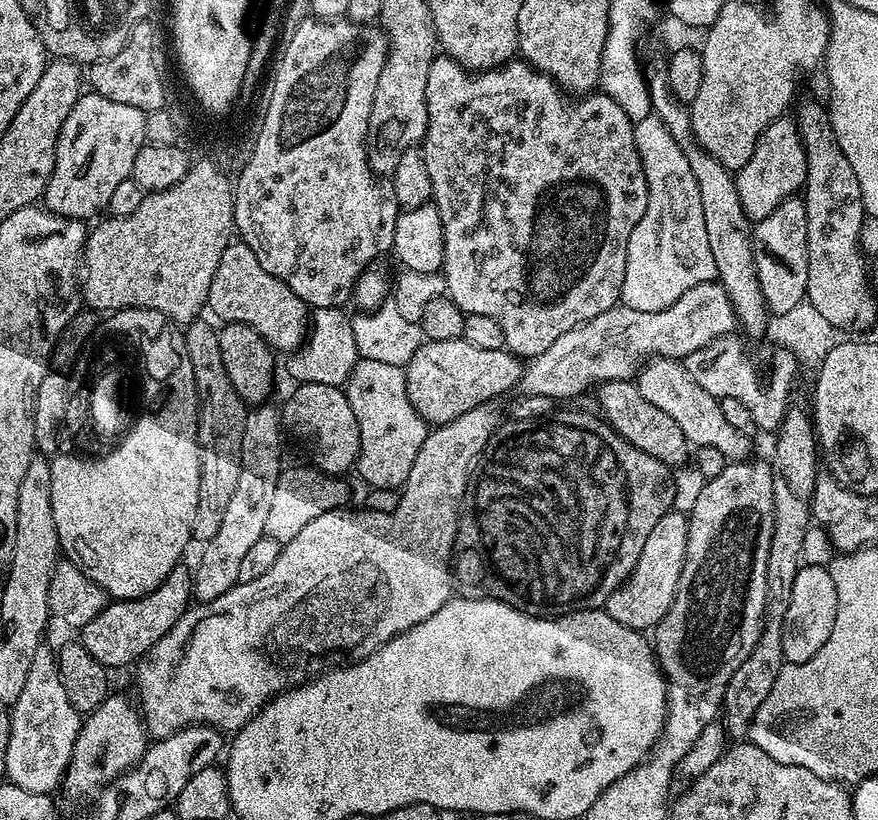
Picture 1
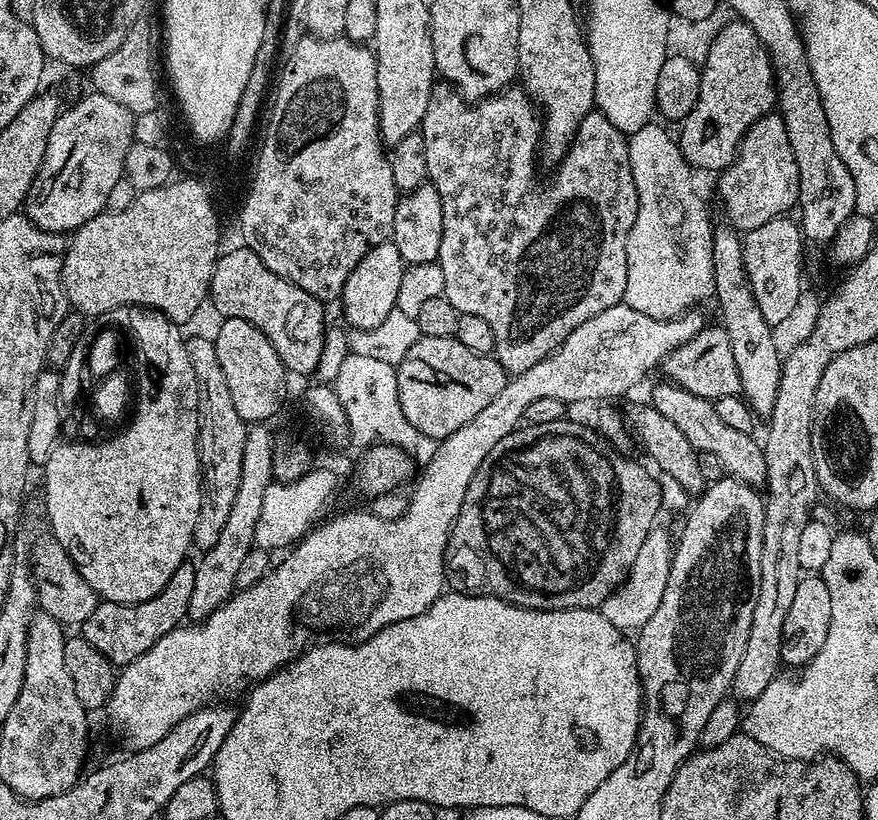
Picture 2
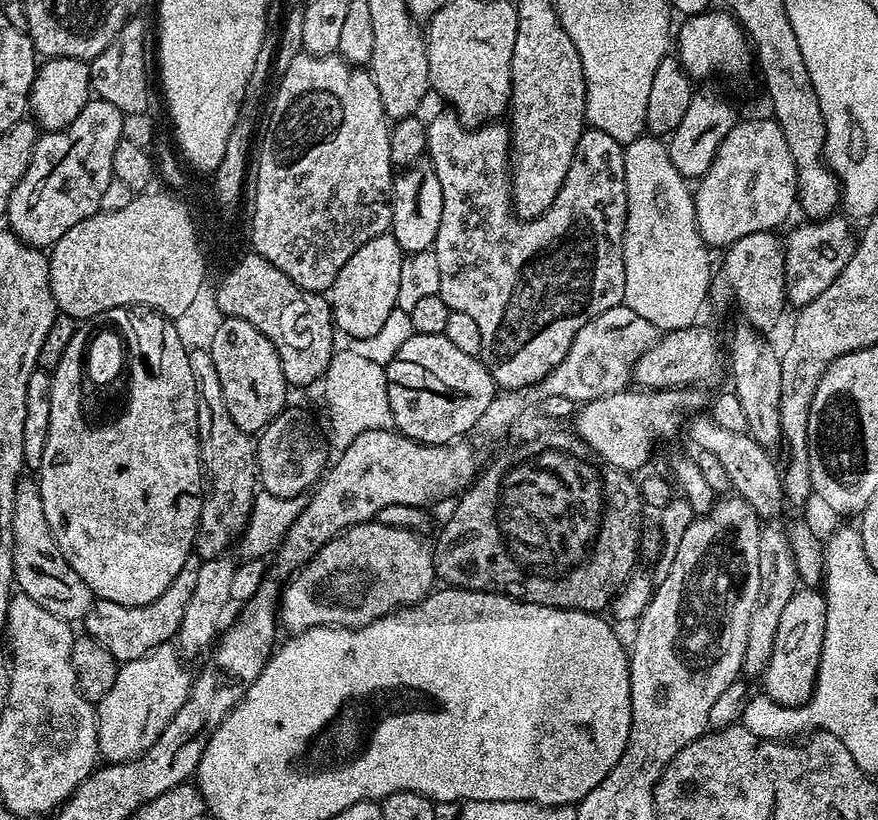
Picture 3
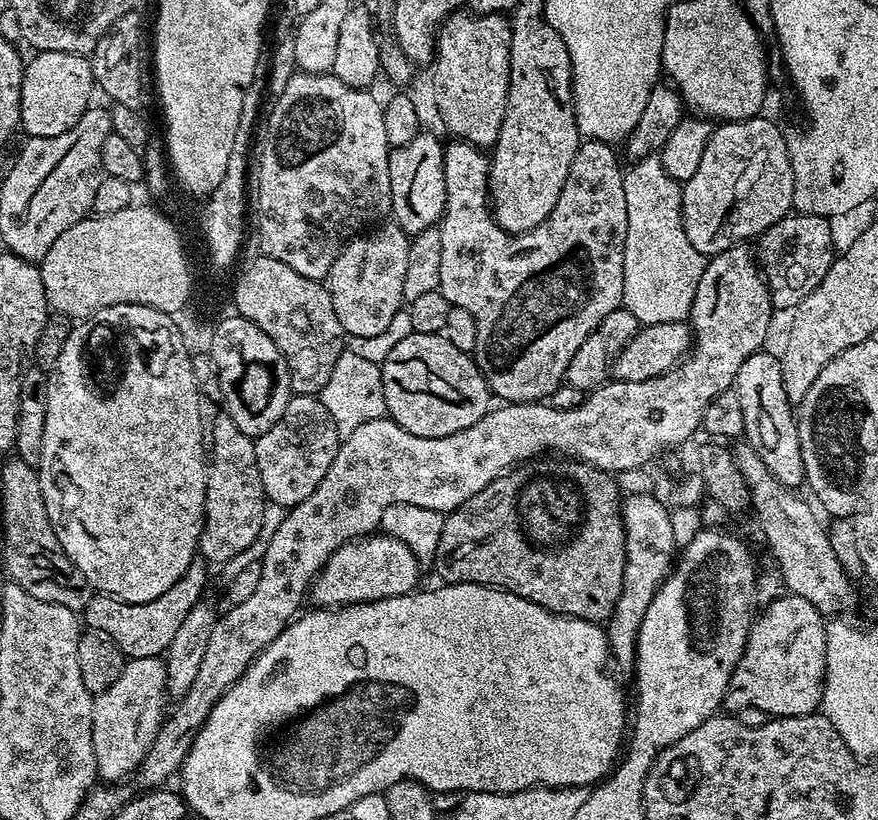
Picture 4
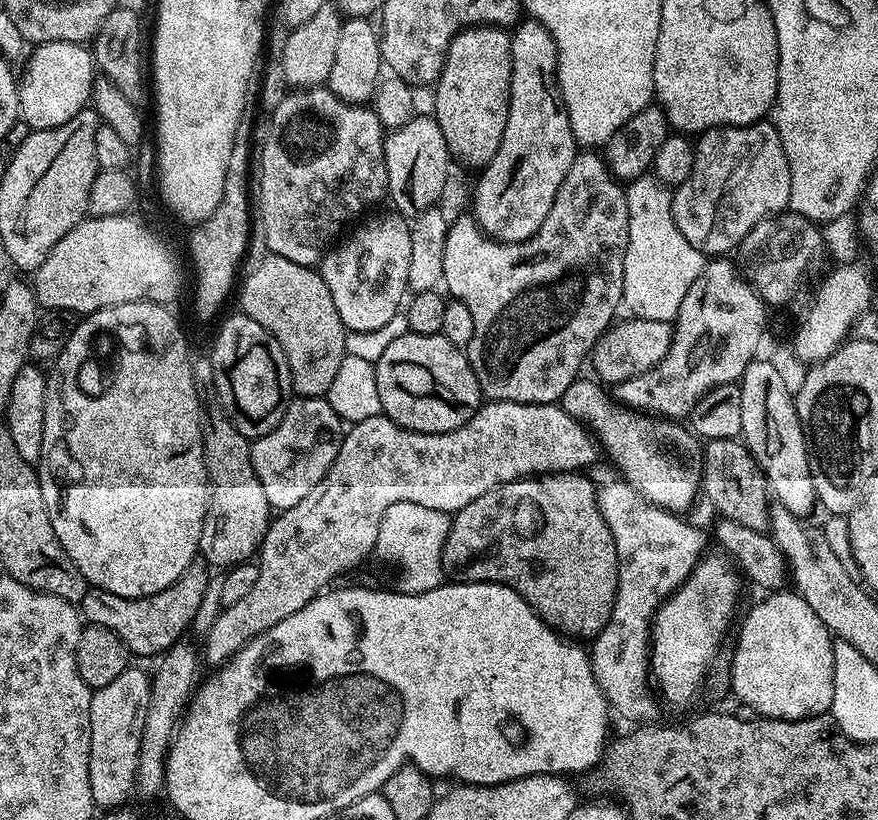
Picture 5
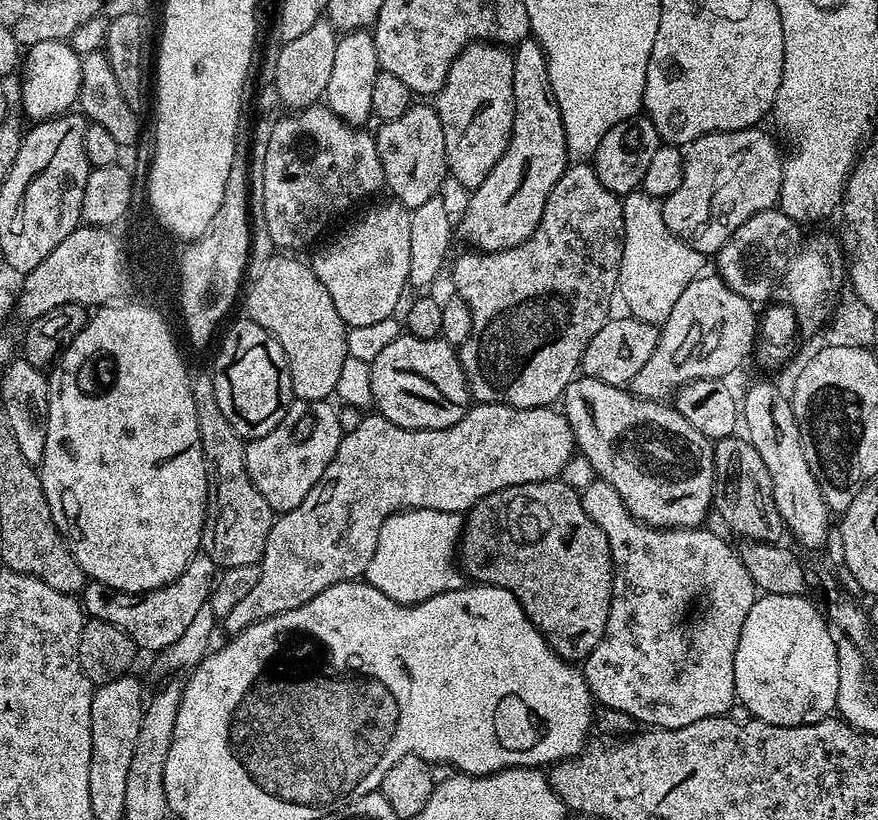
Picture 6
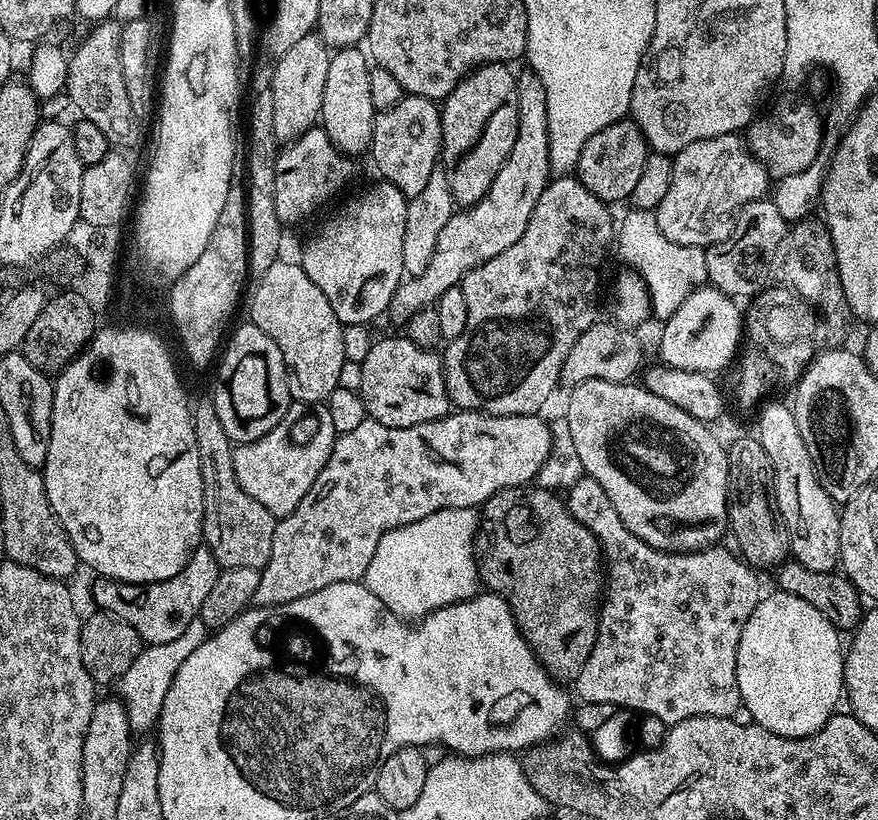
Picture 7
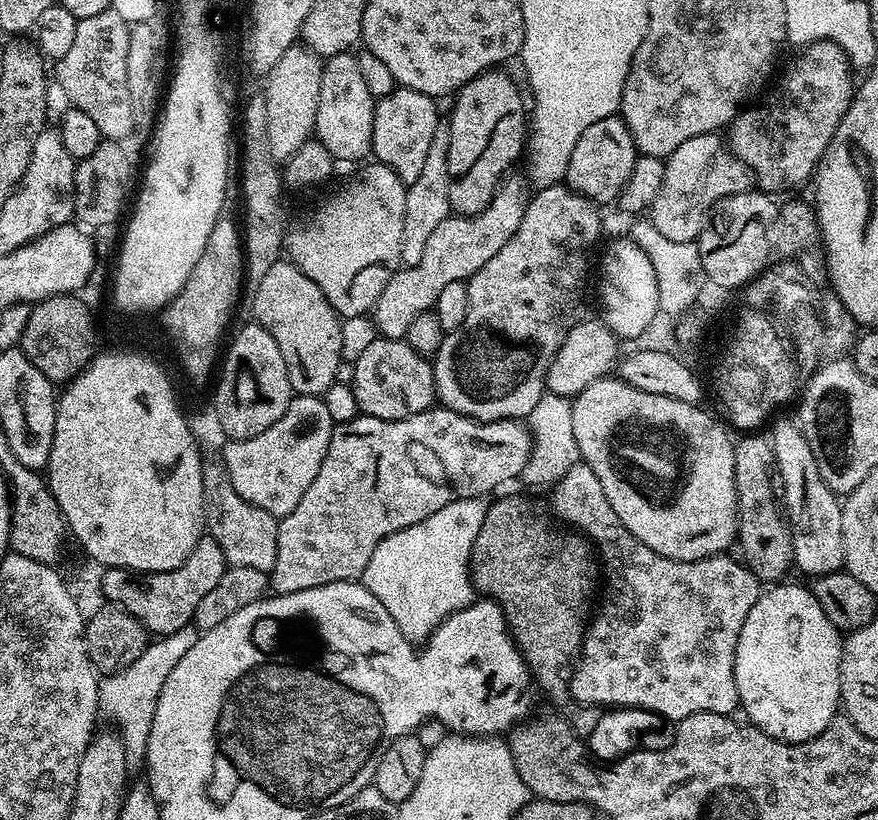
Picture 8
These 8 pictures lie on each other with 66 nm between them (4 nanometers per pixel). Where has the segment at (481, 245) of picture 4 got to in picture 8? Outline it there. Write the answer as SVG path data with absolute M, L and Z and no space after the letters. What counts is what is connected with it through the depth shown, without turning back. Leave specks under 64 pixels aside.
M563 183L531 193L524 209L522 222L518 226L516 233L510 238L510 242L506 242L506 246L502 246L502 250L498 250L498 254L494 254L494 258L490 258L490 262L486 262L486 266L482 266L482 270L478 270L473 276L468 277L466 281L468 286L466 322L462 322L462 326L458 330L445 335L443 342L441 342L441 348L434 355L432 373L436 383L436 398L443 407L475 420L523 421L531 414L531 411L534 410L539 400L546 393L544 383L546 382L546 374L550 370L550 362L554 358L554 354L558 354L566 334L574 325L579 324L585 315L584 283L588 280L588 252L594 251L596 243L600 240L600 212L601 209L593 204L592 201L587 200L584 196L579 196L578 193L573 192L571 188Z

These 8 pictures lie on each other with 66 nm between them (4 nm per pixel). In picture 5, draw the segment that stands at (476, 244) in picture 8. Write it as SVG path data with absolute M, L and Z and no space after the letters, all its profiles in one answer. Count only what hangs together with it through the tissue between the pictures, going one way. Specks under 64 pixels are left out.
M531 18L515 25L512 38L512 77L506 130L502 142L479 173L471 211L485 236L502 244L528 240L546 222L562 178L578 155L570 118L556 83L556 43L546 26Z

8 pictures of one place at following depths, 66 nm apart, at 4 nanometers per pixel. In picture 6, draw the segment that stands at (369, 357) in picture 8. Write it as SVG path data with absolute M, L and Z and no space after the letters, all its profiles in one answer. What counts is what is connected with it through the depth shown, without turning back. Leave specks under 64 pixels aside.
M401 334L370 363L370 390L375 411L399 428L449 428L470 407L470 393L457 349L445 340Z

